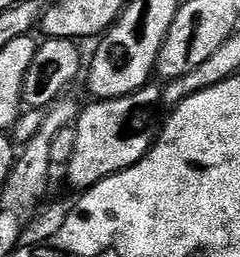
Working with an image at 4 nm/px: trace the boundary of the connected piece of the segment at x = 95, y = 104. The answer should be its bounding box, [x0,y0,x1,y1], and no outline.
[67,86,163,189]

